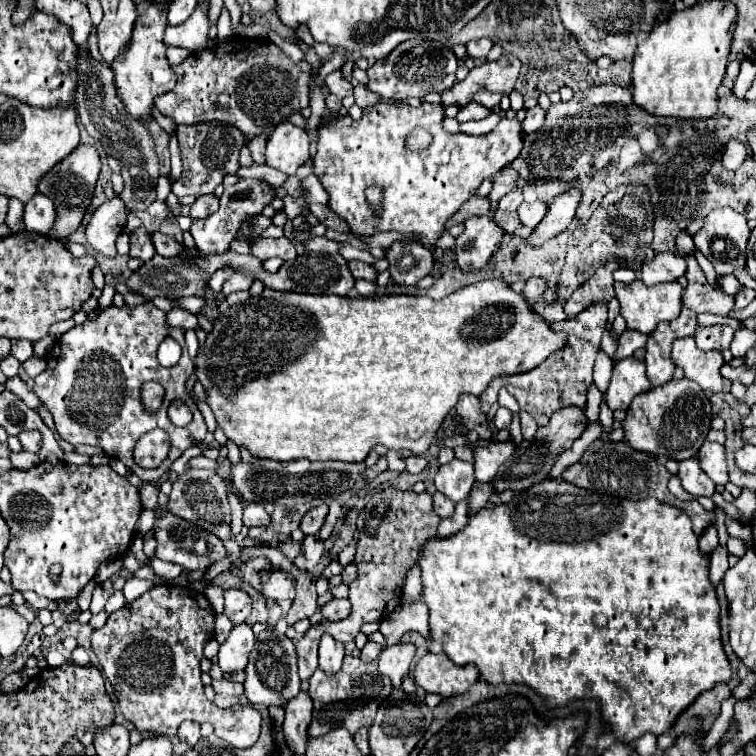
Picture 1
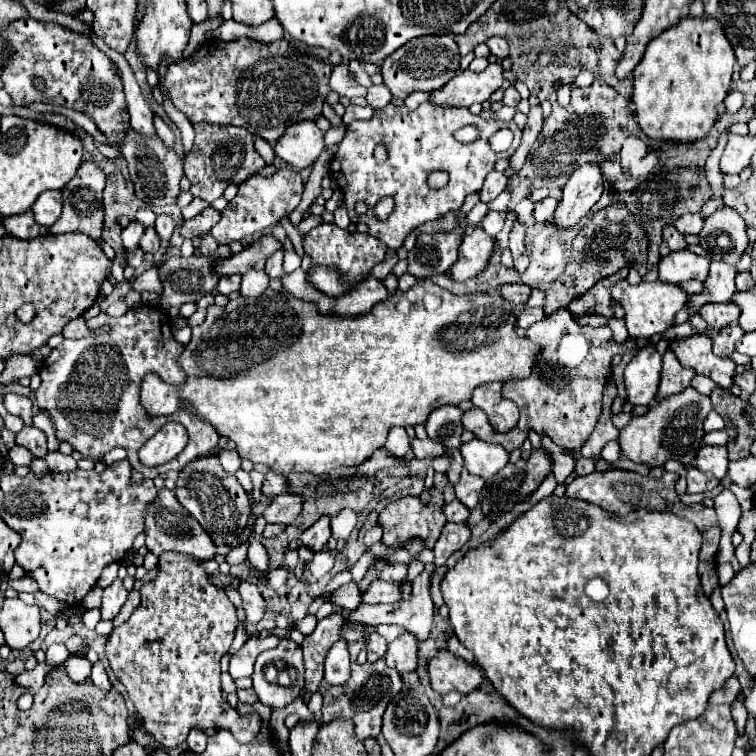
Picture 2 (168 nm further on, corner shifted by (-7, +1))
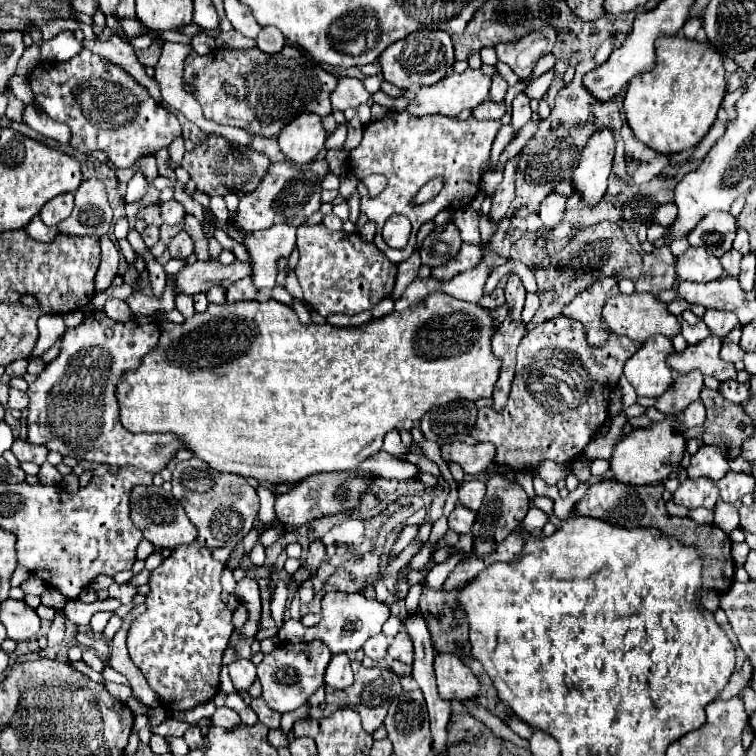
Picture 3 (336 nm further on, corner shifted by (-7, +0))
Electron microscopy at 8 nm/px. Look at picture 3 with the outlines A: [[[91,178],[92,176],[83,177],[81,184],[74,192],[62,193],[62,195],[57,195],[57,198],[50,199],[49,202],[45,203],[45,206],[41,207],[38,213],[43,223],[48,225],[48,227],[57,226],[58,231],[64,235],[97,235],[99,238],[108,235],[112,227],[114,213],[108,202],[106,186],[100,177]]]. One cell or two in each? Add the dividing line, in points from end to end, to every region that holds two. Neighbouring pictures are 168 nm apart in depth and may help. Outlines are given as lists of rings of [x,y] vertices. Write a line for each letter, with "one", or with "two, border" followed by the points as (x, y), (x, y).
A: two, border (74, 192), (71, 212), (56, 225)

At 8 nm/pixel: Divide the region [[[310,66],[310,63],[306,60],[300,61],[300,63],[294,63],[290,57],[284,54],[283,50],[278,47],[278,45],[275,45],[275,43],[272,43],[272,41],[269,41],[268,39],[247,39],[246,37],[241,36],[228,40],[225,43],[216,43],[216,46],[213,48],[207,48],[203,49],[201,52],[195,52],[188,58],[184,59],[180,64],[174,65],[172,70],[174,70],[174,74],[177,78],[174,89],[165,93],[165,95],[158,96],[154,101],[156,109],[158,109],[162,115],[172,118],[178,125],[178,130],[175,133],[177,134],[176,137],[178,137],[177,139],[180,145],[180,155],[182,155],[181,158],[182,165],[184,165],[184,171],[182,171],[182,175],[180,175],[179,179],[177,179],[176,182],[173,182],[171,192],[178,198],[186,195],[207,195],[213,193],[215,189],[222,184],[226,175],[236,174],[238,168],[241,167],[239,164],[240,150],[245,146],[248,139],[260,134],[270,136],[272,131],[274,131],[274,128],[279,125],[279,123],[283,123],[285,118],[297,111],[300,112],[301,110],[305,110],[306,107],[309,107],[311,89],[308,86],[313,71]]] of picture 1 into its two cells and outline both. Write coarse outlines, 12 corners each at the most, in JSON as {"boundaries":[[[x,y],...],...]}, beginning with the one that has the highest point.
{"boundaries":[[[240,36],[172,70],[177,125],[270,136],[309,107],[313,71]],[[178,125],[184,171],[176,197],[213,193],[236,174],[248,141],[238,128]]]}

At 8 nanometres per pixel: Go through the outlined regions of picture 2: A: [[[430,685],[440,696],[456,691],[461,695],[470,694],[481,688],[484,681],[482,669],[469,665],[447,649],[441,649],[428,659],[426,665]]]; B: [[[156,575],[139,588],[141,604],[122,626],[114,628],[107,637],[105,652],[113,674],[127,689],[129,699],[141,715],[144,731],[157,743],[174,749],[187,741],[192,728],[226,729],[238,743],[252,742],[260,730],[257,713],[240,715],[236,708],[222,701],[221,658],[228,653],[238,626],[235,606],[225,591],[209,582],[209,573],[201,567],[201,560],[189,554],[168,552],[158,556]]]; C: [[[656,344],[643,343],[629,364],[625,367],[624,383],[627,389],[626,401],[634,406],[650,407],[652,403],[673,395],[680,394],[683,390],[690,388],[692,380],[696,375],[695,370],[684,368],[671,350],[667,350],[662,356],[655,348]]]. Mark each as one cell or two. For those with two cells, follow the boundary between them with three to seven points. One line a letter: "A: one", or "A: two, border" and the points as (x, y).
A: one
B: one
C: two, border (662, 356), (660, 378), (655, 394), (656, 400)

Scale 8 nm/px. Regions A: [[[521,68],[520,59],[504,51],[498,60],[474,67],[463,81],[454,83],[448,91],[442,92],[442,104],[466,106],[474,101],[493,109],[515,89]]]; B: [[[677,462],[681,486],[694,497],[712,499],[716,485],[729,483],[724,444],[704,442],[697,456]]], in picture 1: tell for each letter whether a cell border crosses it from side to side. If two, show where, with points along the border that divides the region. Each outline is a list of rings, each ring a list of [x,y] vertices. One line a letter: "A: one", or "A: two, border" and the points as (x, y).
A: one
B: two, border (697, 456), (698, 465), (715, 485)

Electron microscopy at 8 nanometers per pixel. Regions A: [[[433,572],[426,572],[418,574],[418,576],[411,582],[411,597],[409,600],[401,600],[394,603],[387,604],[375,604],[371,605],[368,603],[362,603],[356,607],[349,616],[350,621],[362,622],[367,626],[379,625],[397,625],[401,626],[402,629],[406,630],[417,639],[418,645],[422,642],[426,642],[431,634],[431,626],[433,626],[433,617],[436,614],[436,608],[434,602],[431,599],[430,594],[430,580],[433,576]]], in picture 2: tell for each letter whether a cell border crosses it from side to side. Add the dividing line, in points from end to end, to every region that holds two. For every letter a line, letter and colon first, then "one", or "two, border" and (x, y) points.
A: one

